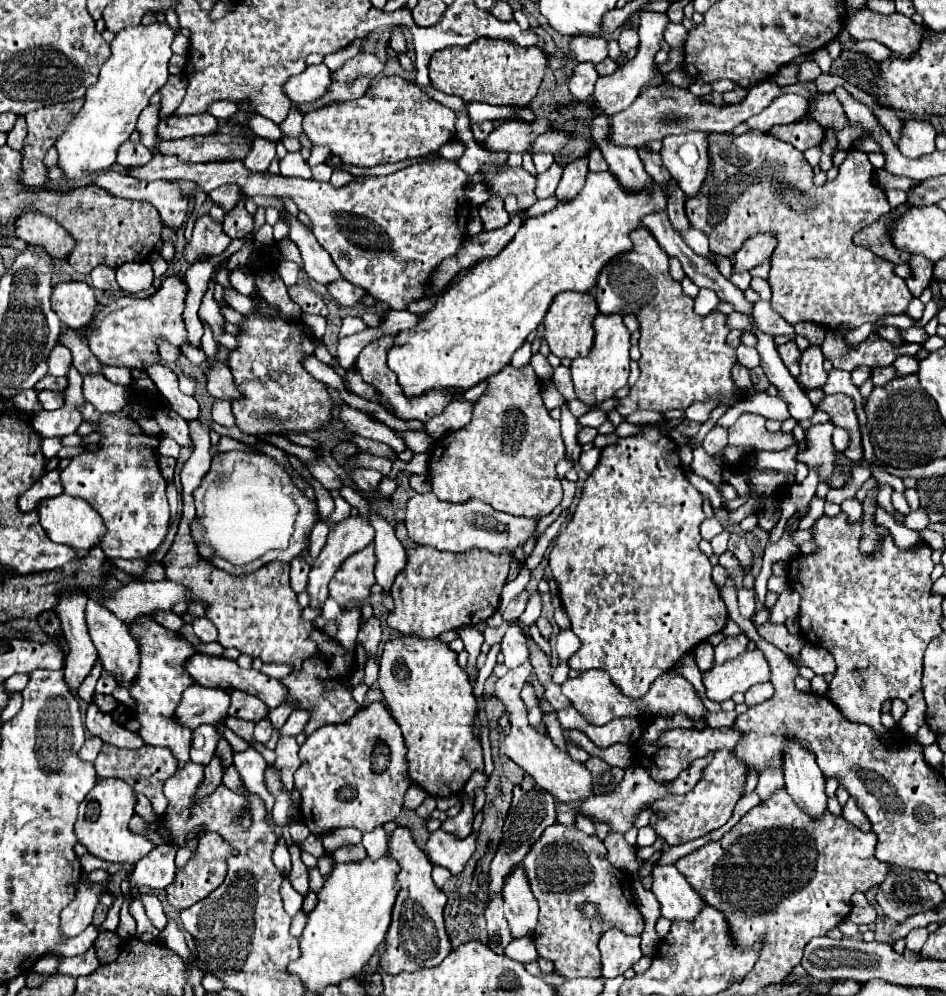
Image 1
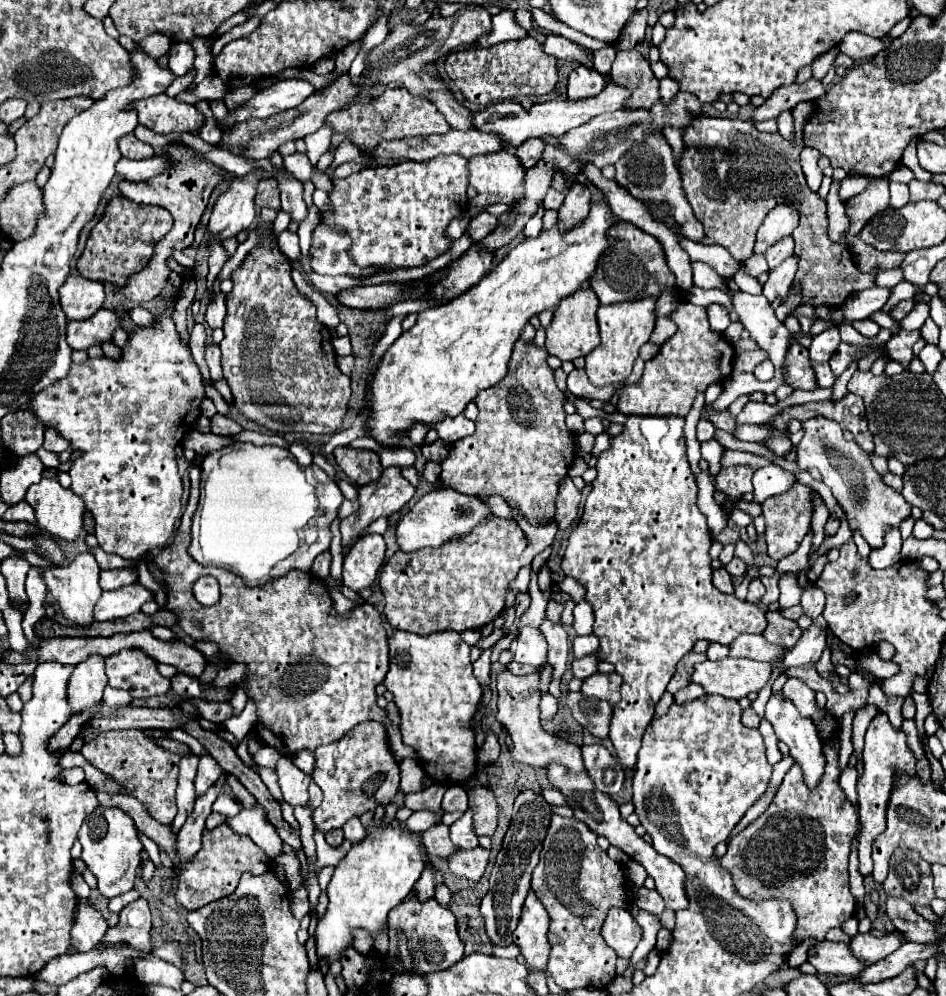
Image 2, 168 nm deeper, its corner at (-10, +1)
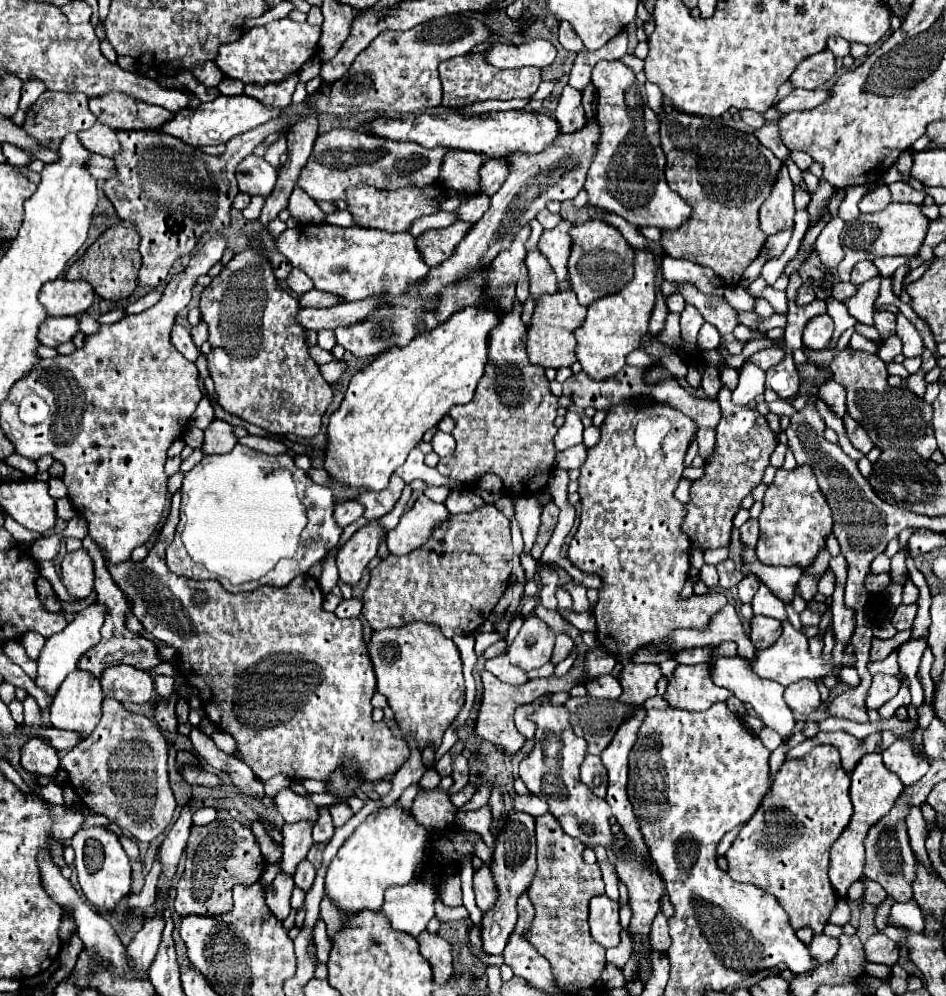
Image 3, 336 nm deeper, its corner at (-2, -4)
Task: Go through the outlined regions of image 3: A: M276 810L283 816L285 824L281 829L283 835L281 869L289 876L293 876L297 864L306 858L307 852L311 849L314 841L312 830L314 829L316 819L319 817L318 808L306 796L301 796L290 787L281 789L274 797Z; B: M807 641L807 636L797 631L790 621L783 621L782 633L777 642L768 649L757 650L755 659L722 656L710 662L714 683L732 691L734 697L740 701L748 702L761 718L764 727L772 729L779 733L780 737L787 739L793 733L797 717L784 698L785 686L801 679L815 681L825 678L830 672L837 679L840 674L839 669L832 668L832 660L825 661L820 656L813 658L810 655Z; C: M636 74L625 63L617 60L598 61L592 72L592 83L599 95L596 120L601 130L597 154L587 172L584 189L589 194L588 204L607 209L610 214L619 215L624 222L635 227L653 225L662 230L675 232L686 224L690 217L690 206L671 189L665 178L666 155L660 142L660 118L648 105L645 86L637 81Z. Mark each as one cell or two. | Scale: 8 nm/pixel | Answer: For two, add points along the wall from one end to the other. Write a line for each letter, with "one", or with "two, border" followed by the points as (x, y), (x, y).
A: two, border (314, 822), (304, 819), (285, 824)
B: two, border (744, 659), (756, 674), (770, 678), (784, 686)
C: one

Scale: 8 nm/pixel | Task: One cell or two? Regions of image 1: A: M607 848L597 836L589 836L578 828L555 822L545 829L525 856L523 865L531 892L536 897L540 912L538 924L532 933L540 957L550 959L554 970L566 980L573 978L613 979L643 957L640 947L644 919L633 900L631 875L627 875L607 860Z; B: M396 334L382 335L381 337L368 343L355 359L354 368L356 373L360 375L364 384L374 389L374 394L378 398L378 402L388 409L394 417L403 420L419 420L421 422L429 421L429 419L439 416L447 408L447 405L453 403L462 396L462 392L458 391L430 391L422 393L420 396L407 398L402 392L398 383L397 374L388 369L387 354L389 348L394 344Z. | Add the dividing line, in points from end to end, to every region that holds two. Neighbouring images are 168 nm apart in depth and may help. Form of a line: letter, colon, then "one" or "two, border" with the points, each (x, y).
A: two, border (639, 936), (626, 934), (616, 928), (608, 929), (601, 935), (597, 947), (602, 977)
B: one

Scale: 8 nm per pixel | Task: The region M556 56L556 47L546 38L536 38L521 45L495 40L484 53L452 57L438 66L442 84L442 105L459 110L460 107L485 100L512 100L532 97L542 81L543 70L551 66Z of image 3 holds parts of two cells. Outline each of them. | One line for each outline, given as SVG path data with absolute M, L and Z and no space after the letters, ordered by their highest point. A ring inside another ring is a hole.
M544 37L521 45L495 40L484 52L484 56L490 65L499 69L520 69L528 66L545 68L552 65L556 56L556 47Z
M471 52L468 55L452 57L438 66L442 84L442 105L459 110L460 107L485 100L512 100L532 97L542 81L543 70L528 66L520 69L499 69L487 62L484 53Z

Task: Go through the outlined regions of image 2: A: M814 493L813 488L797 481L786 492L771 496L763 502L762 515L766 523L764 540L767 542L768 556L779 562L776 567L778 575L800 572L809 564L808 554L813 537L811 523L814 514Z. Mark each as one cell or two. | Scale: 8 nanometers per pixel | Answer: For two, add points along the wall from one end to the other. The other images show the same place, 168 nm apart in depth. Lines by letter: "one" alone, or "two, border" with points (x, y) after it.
A: two, border (811, 531), (791, 553), (777, 560)

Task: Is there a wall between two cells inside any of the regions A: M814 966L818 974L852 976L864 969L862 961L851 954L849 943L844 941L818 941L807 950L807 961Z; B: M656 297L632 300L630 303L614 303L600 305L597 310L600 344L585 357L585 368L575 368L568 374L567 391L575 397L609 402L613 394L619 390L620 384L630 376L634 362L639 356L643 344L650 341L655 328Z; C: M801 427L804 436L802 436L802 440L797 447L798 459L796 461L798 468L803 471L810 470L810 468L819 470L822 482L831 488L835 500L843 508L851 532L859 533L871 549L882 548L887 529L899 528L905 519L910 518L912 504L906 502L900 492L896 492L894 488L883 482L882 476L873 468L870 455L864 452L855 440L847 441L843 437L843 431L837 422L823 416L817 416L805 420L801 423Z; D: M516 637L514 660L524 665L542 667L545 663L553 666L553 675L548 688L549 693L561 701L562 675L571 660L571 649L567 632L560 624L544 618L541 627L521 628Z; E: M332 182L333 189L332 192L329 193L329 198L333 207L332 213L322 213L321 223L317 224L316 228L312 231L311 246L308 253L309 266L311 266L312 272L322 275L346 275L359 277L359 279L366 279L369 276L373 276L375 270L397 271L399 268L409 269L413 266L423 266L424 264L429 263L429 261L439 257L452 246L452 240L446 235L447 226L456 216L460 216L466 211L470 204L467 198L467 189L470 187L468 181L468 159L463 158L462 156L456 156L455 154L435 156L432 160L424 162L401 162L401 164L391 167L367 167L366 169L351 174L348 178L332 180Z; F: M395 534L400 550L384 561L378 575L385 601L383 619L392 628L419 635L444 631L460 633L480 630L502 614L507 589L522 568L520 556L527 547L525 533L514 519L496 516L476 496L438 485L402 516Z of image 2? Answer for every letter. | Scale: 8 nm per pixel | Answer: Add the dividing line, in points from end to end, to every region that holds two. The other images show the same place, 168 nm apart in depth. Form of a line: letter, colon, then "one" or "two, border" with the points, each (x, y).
A: one
B: two, border (584, 368), (588, 379), (596, 386), (605, 386), (607, 384), (619, 385)
C: one
D: two, border (540, 627), (539, 629), (547, 642), (546, 659), (548, 662)
E: two, border (321, 221), (340, 226), (351, 238), (350, 257), (359, 266), (371, 267), (374, 270)
F: two, border (491, 512), (486, 521), (466, 534), (449, 538), (440, 545), (400, 549)

